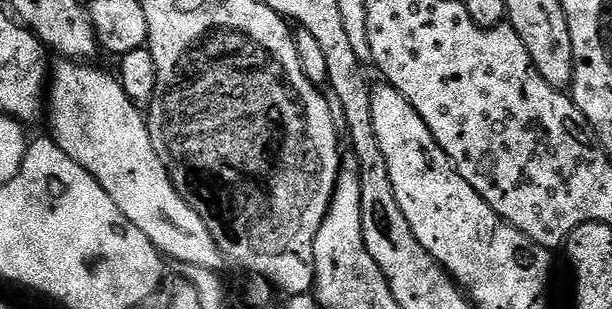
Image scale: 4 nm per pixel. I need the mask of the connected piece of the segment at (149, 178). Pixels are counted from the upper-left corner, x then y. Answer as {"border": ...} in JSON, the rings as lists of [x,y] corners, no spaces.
{"border":[[[60,60],[60,63],[53,65],[50,70],[50,85],[46,90],[46,122],[52,125],[50,131],[51,137],[56,145],[62,148],[62,152],[66,152],[66,156],[70,156],[77,162],[82,169],[90,172],[90,176],[94,176],[94,180],[98,180],[98,184],[110,196],[110,200],[114,200],[114,204],[118,204],[118,208],[122,212],[122,216],[126,216],[128,222],[134,224],[134,228],[138,228],[143,234],[149,238],[156,249],[160,251],[165,259],[173,258],[176,262],[184,262],[185,267],[201,266],[207,270],[219,271],[221,269],[222,255],[216,246],[216,242],[210,236],[210,232],[206,228],[206,224],[198,216],[198,212],[194,212],[194,208],[190,208],[190,204],[186,204],[186,200],[174,188],[174,184],[170,180],[170,176],[166,172],[166,168],[162,164],[162,160],[158,156],[158,152],[154,152],[154,144],[150,140],[150,132],[145,115],[142,113],[141,107],[134,105],[130,100],[130,96],[126,96],[126,92],[122,88],[119,77],[115,73],[107,74],[104,70],[99,70],[98,67],[92,66],[96,64],[85,64],[80,60]]]}

